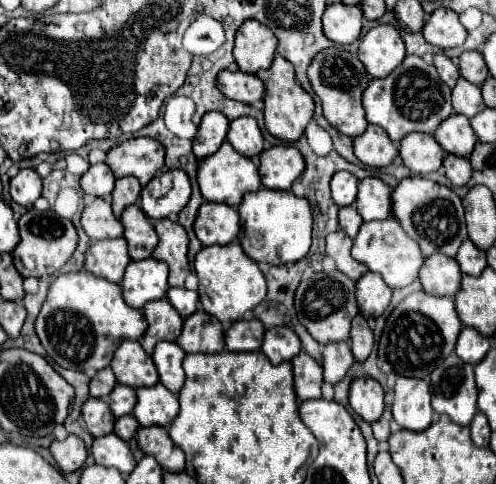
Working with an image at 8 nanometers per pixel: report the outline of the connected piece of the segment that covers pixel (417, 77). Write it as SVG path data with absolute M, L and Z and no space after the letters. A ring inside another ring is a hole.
M405 56L399 68L395 68L387 78L371 80L363 92L363 108L369 124L381 126L391 142L399 146L401 138L409 132L433 134L435 128L453 114L451 88L439 78L433 64L423 62L419 56Z

